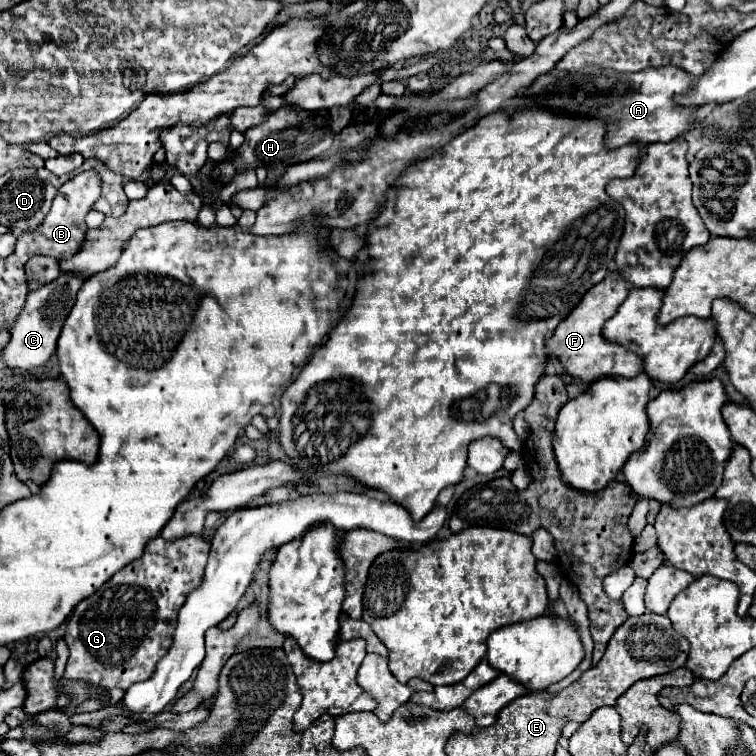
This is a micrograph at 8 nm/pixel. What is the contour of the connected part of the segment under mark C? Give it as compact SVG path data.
M64 272L52 284L46 284L44 288L32 290L28 294L26 306L22 308L16 328L12 328L12 338L2 350L4 360L10 368L20 368L20 370L32 370L48 362L48 358L56 350L56 340L60 336L60 328L70 312L70 304L76 300L76 294L84 282L84 276L78 276L76 272Z

